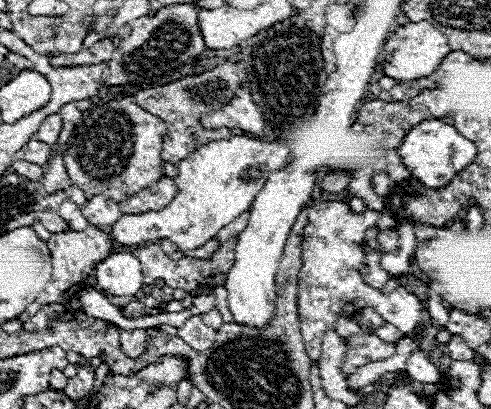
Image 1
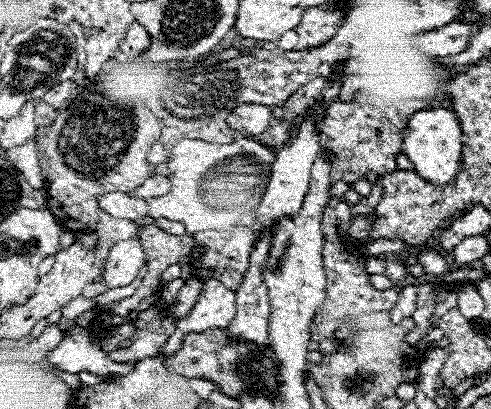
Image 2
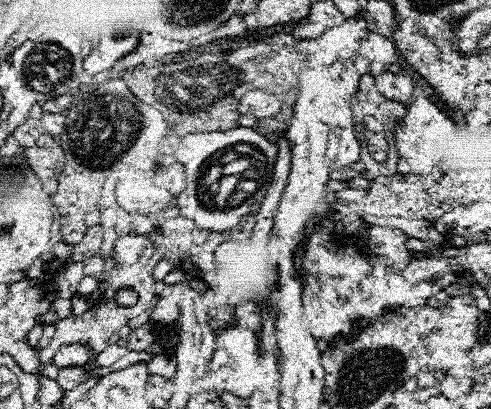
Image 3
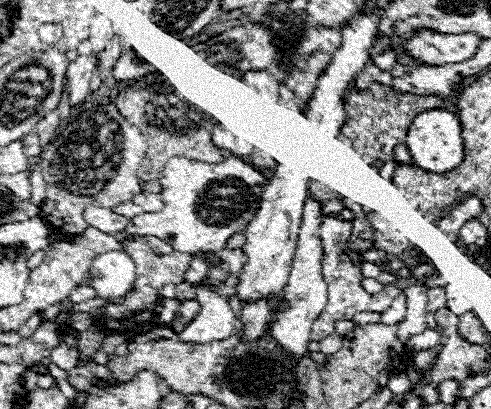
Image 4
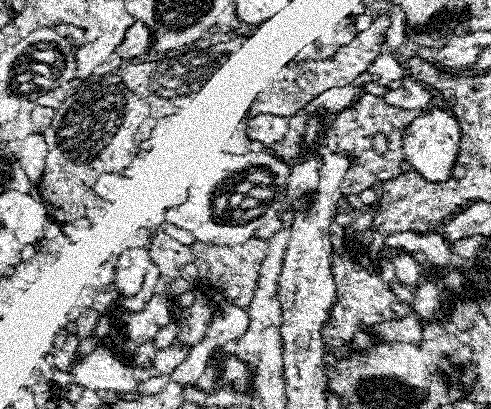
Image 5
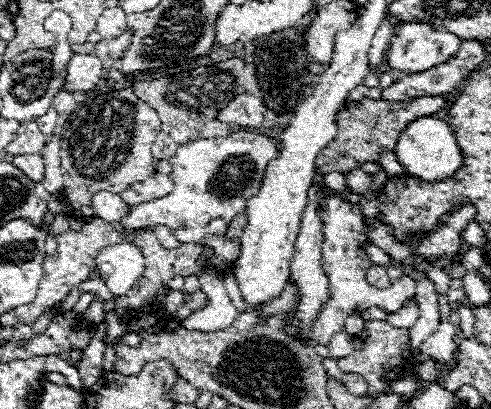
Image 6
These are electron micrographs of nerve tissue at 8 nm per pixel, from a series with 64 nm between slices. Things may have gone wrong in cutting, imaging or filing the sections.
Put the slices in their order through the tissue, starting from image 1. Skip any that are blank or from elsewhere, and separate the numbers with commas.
1, 6, 4, 2, 5, 3

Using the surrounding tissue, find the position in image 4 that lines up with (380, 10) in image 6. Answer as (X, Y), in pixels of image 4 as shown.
(393, 0)

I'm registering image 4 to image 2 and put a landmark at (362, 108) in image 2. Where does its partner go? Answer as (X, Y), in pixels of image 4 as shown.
(373, 96)

